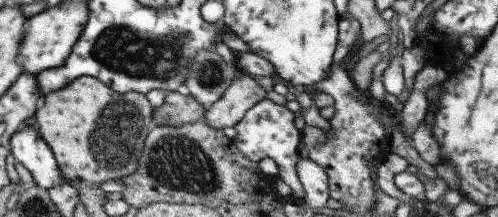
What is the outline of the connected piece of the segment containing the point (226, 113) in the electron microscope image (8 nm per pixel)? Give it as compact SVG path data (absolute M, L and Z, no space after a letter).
M240 72L236 75L223 96L215 100L202 117L212 128L233 127L245 111L264 99L265 92L258 86L255 77Z

